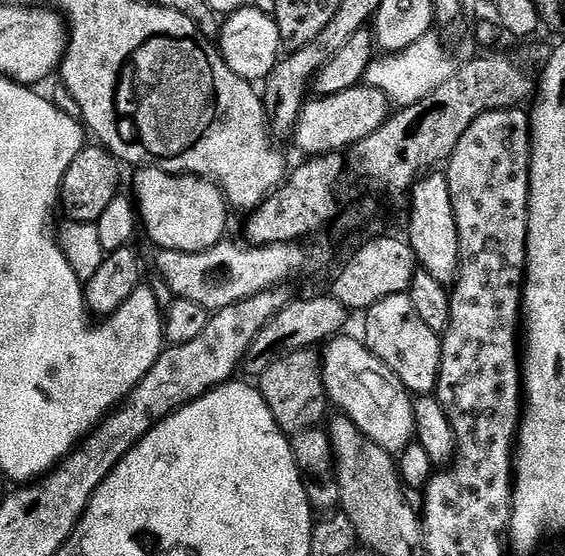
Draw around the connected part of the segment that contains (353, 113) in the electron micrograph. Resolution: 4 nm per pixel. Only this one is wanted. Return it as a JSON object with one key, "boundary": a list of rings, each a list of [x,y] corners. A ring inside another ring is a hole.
{"boundary":[[[361,83],[338,94],[325,95],[305,102],[292,134],[292,141],[307,156],[341,152],[364,140],[389,118],[391,100],[372,83]]]}

